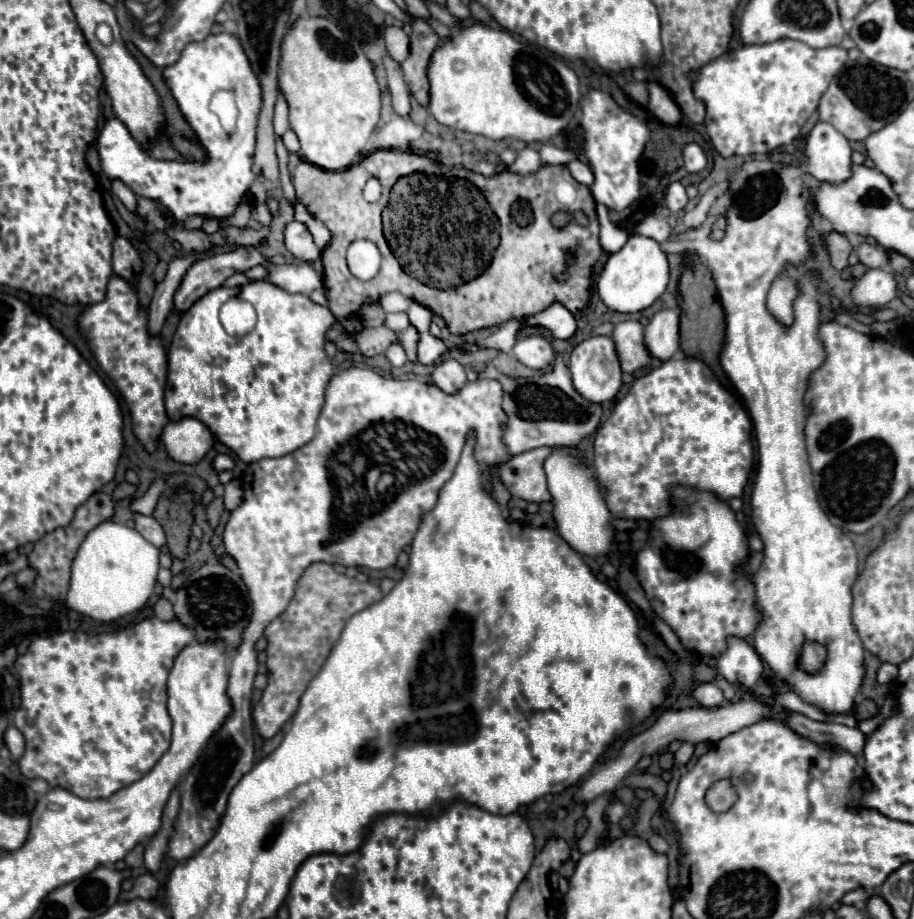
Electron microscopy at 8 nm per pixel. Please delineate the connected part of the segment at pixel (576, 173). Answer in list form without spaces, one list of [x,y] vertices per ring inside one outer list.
[[[574,160],[574,162],[568,164],[568,168],[570,168],[572,176],[574,176],[580,184],[592,186],[592,182],[594,182],[594,174],[592,174],[592,170],[590,170],[586,164],[582,164],[580,160]]]

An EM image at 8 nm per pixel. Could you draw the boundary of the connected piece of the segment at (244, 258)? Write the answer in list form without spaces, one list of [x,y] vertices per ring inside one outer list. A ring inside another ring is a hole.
[[[240,246],[228,254],[216,254],[212,258],[196,260],[188,268],[184,280],[180,282],[180,288],[176,290],[174,312],[186,312],[198,298],[218,288],[228,276],[244,272],[256,264],[262,264],[267,269],[272,266],[272,263],[260,254],[260,250],[252,246]]]

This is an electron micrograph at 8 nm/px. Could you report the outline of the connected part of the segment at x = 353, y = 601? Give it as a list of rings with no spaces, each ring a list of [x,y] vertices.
[[[316,562],[306,568],[302,578],[298,580],[296,594],[290,600],[288,608],[276,620],[272,620],[264,632],[268,640],[266,666],[270,674],[268,686],[264,688],[264,694],[252,712],[256,730],[262,738],[272,738],[296,712],[300,696],[306,692],[308,684],[322,668],[350,616],[382,598],[384,594],[380,586],[372,582],[362,584],[354,578],[338,574],[332,564]]]

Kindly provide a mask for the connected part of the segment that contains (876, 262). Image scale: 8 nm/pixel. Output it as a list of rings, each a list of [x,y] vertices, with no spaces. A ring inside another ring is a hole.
[[[862,242],[858,248],[856,248],[856,254],[860,258],[860,262],[868,268],[888,268],[888,260],[890,260],[890,254],[882,248],[882,246],[874,246],[874,244],[868,244],[868,242]]]

